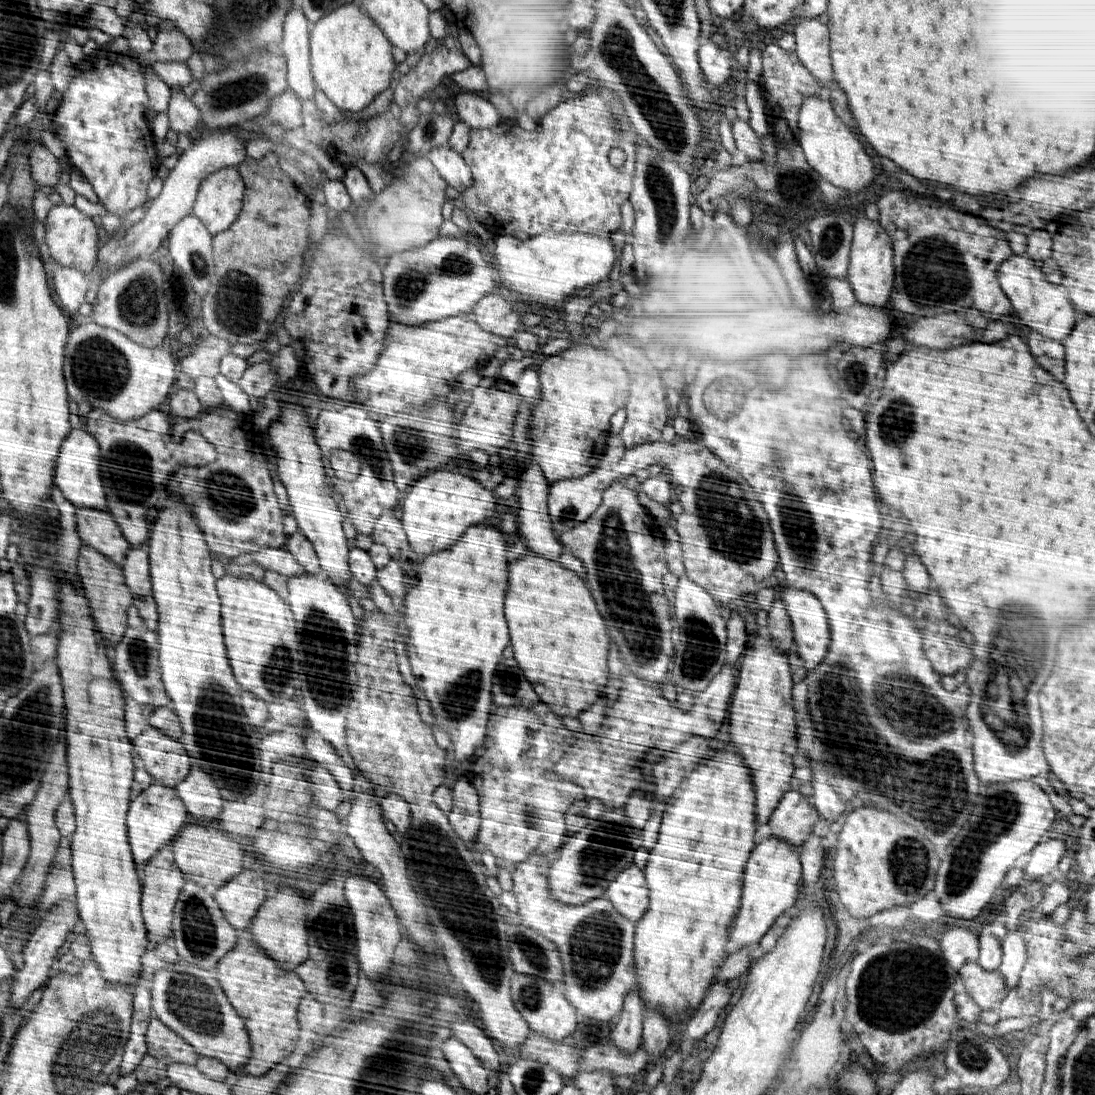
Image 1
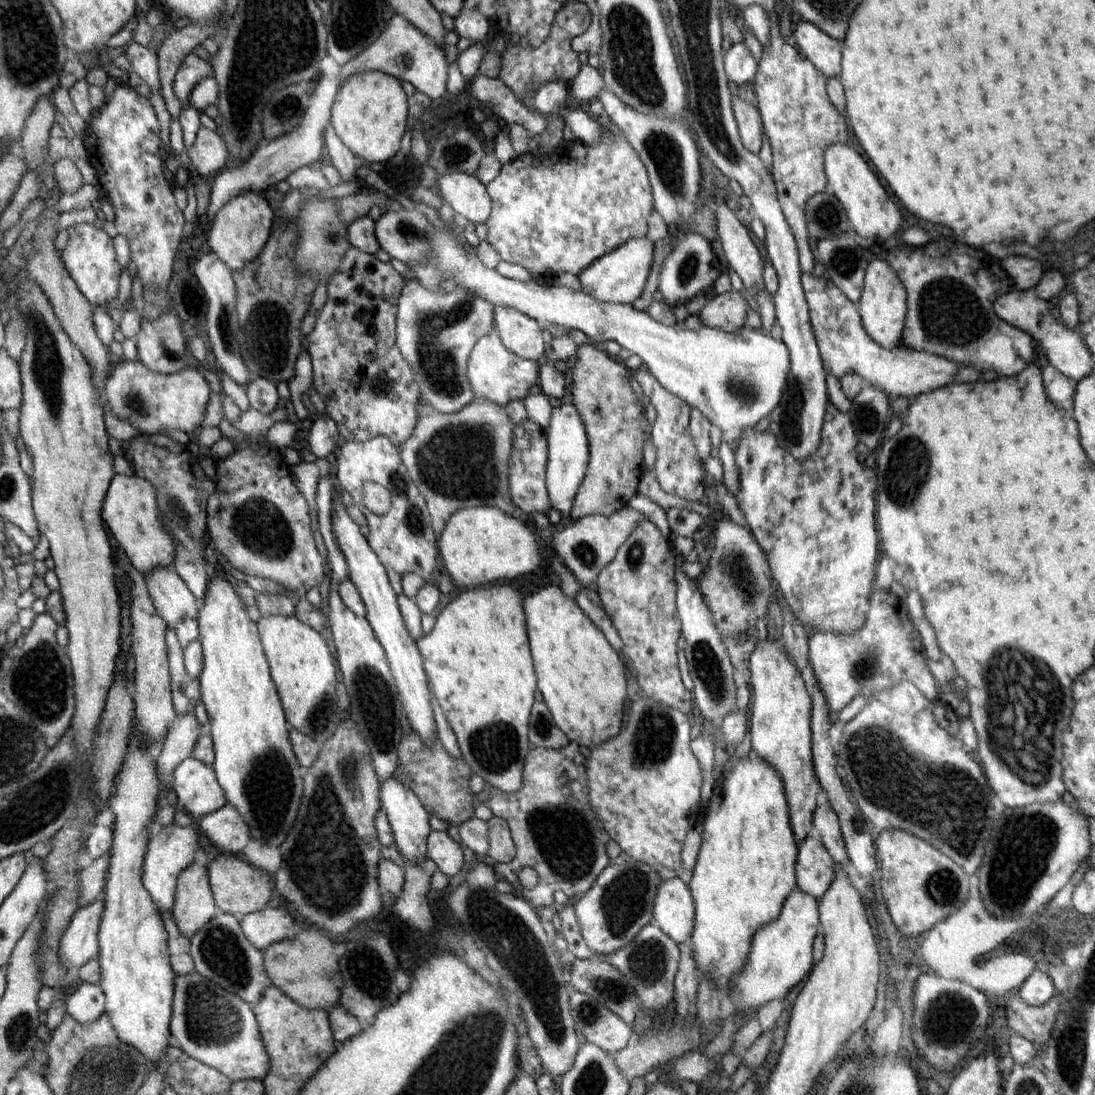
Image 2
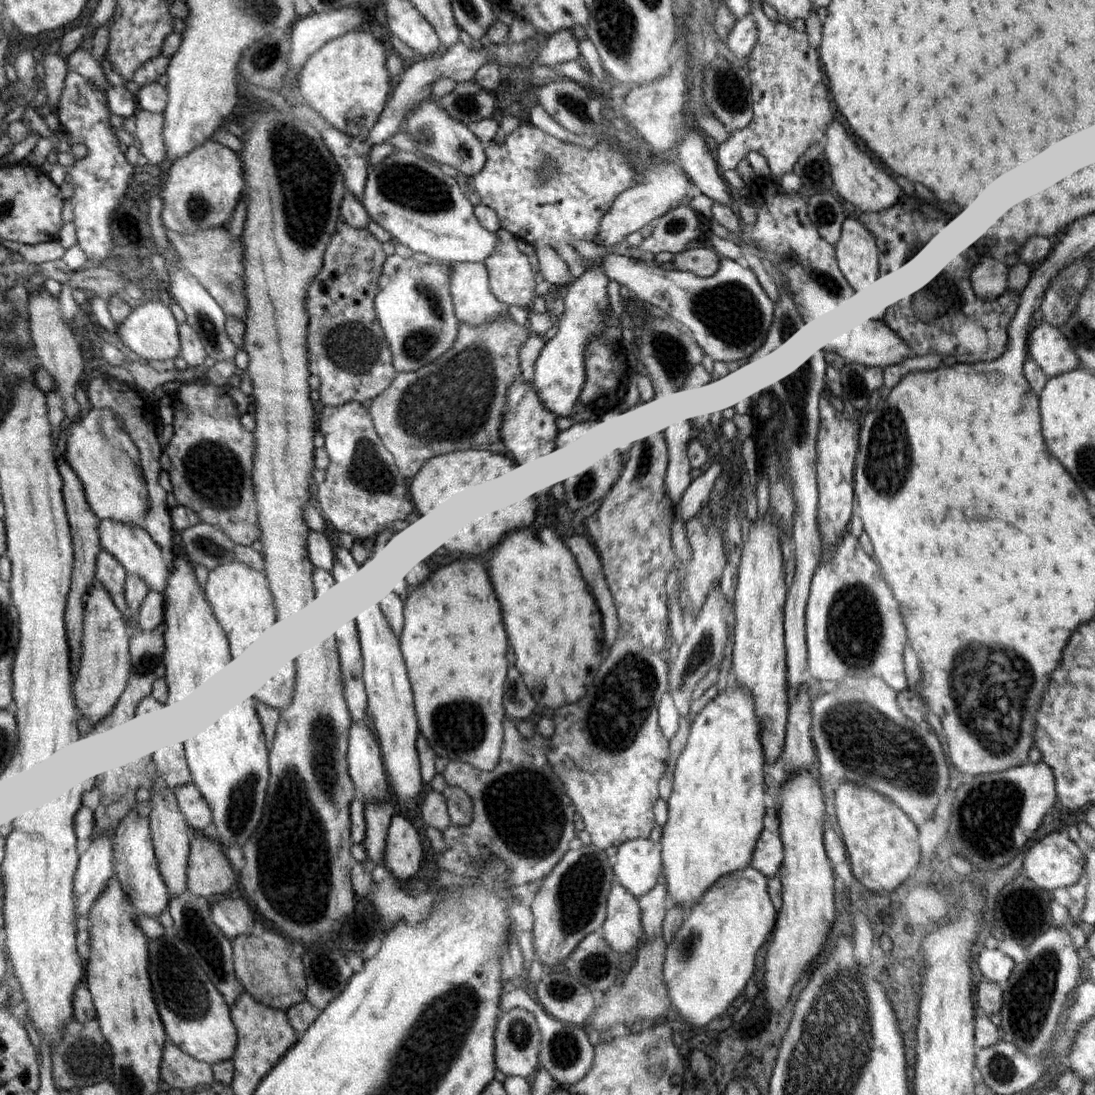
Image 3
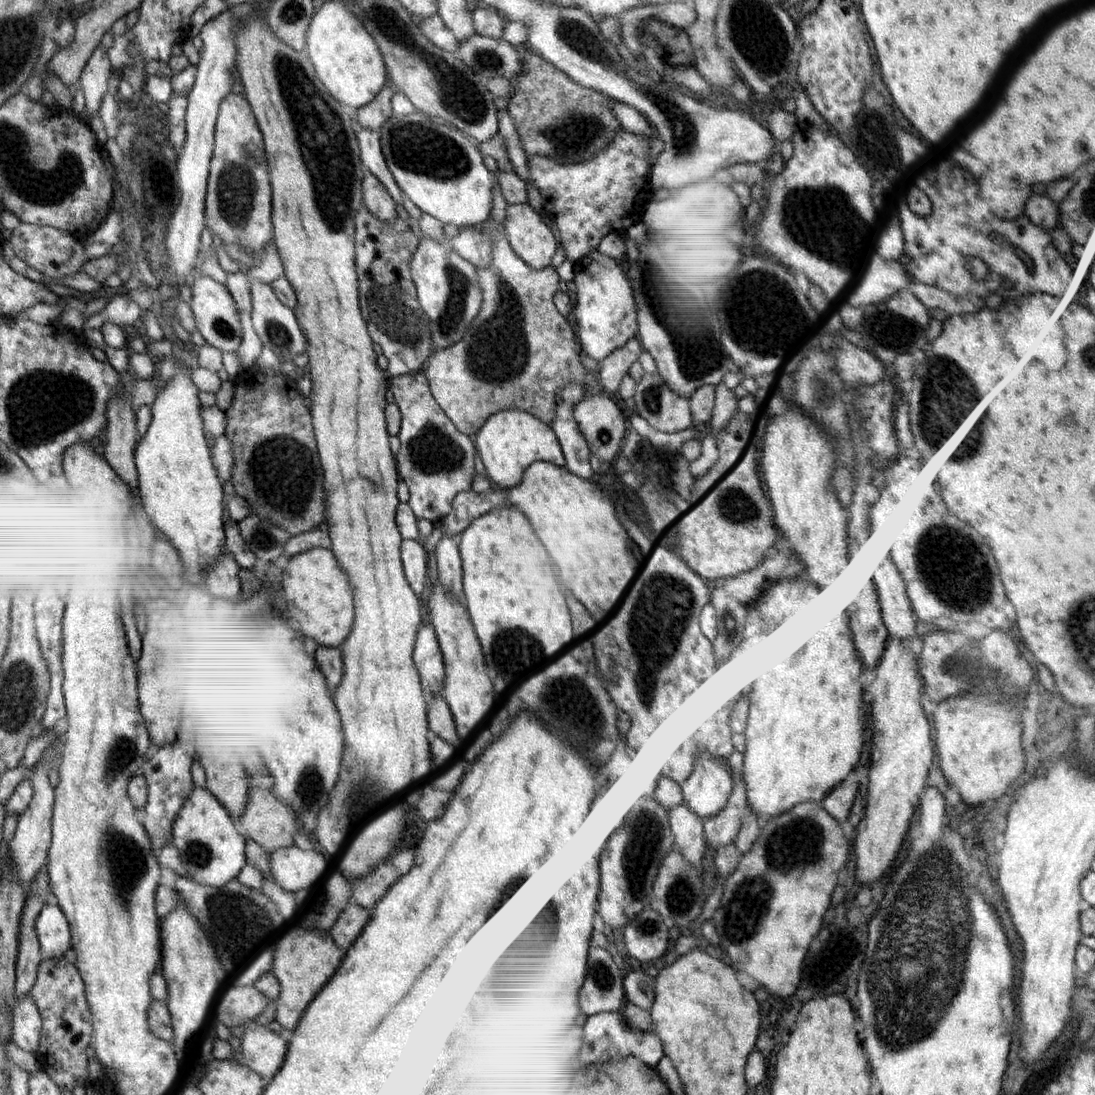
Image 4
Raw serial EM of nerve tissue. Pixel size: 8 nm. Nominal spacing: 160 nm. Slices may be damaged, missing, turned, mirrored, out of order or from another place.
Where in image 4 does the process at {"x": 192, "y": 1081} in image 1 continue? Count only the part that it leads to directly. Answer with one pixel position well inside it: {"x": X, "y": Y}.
{"x": 264, "y": 1050}

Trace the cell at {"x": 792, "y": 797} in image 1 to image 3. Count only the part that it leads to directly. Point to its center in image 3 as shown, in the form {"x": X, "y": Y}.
{"x": 770, "y": 855}

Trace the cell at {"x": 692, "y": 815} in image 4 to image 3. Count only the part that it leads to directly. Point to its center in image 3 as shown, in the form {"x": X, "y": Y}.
{"x": 622, "y": 930}

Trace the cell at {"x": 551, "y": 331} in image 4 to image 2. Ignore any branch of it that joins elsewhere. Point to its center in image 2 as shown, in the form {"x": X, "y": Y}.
{"x": 457, "y": 460}

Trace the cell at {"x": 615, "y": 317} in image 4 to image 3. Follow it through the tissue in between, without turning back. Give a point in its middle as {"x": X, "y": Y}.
{"x": 561, "y": 376}

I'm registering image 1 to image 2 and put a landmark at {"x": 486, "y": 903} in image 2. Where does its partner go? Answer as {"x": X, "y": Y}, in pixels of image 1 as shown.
{"x": 441, "y": 873}

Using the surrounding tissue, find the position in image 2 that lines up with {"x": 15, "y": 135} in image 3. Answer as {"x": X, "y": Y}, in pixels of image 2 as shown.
{"x": 61, "y": 162}

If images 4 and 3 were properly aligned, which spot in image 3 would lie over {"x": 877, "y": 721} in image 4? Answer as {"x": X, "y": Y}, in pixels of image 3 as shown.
{"x": 785, "y": 784}

